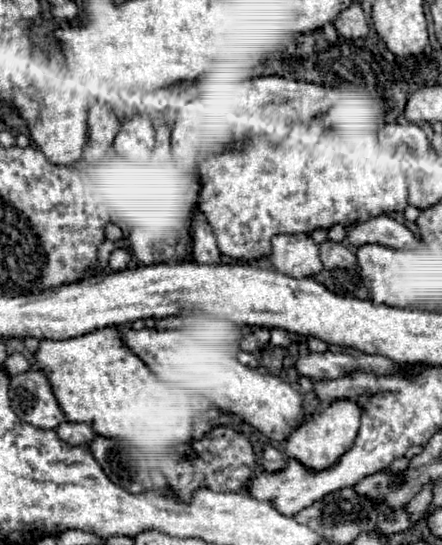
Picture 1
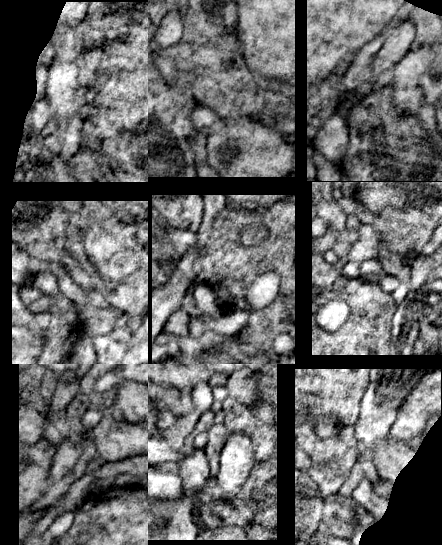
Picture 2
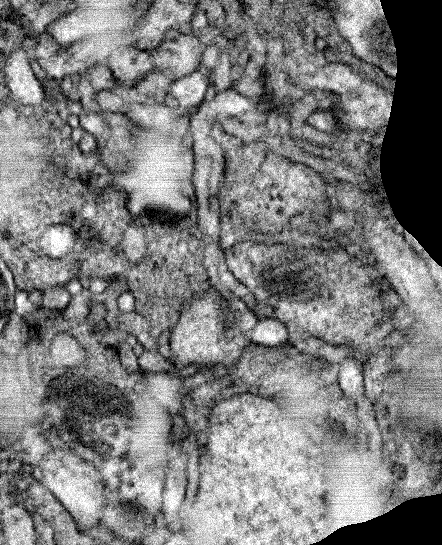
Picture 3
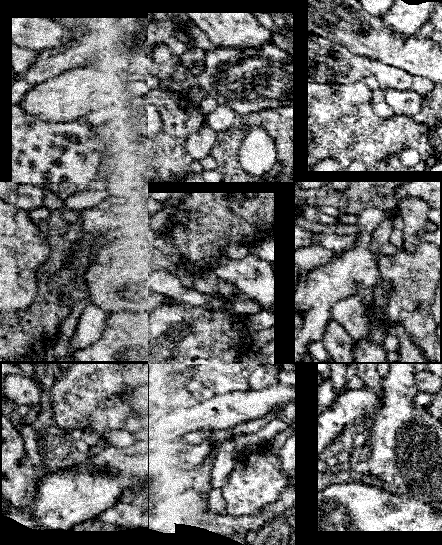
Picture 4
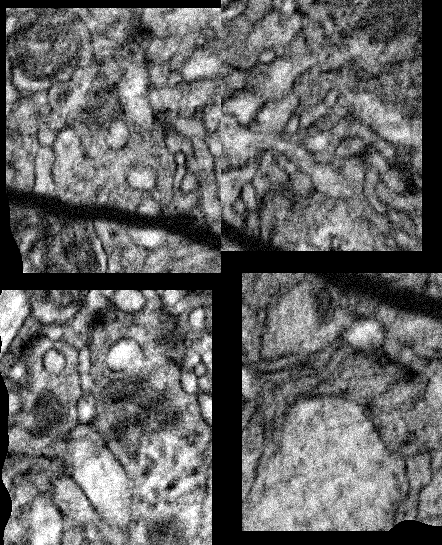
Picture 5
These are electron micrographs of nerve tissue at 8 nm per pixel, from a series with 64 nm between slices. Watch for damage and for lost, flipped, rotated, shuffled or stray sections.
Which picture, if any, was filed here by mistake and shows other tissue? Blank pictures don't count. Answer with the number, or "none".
1

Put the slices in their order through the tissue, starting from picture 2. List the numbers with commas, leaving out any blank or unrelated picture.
2, 3, 5, 4

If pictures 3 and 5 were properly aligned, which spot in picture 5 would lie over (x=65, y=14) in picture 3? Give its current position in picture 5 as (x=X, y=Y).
(x=193, y=48)

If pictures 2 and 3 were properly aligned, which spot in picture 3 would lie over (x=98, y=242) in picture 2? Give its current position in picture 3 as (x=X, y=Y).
(x=305, y=184)

